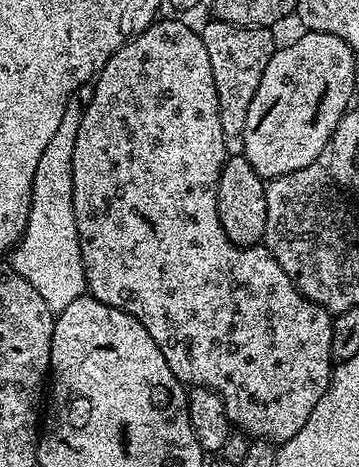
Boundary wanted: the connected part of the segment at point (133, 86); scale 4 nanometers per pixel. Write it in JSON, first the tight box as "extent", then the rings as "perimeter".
{"extent":[72,19,334,445],"perimeter":[[[162,19],[153,21],[142,33],[132,36],[106,61],[94,80],[94,101],[86,104],[80,117],[78,137],[74,141],[72,180],[74,221],[80,234],[87,290],[93,299],[133,315],[144,326],[146,333],[154,337],[154,345],[162,349],[162,357],[166,357],[174,377],[178,377],[181,383],[192,387],[209,387],[211,391],[219,393],[233,428],[252,439],[266,439],[273,445],[279,445],[294,437],[294,433],[306,425],[310,413],[314,413],[314,405],[322,401],[330,385],[334,370],[330,349],[332,315],[322,305],[302,294],[267,247],[240,247],[226,237],[226,229],[222,229],[222,221],[218,217],[216,190],[220,184],[220,171],[230,151],[224,148],[226,136],[222,121],[218,121],[218,89],[214,89],[214,69],[210,69],[210,57],[206,54],[206,45],[202,45],[197,28],[187,27],[176,19]]]}

